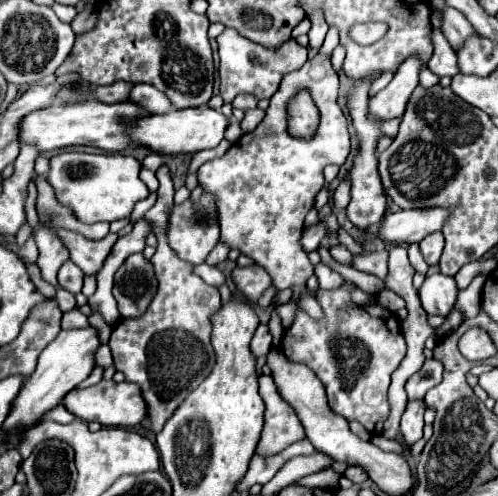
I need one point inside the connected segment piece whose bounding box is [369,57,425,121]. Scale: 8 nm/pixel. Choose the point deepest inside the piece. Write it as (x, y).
(390, 102)

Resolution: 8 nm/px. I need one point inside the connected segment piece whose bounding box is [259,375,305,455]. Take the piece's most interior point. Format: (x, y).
(282, 427)

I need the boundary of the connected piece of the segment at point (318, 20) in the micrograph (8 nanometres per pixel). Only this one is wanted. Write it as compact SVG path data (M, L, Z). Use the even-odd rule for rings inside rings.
M311 11L307 15L307 19L311 21L311 29L309 29L309 45L313 49L319 49L323 45L323 39L325 39L325 33L329 29L325 17L323 17L323 11Z

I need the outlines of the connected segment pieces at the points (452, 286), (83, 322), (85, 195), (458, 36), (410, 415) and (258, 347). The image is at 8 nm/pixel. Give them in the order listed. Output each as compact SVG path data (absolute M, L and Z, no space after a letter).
M441 273L427 275L419 289L421 305L427 311L427 315L443 315L443 317L453 309L457 301L457 293L459 289L455 279Z
M77 307L67 311L67 313L63 313L61 329L83 329L83 327L89 327L89 321Z
M59 153L51 159L49 183L55 189L57 199L71 207L75 217L83 223L97 221L115 221L129 217L133 205L149 195L147 185L139 179L141 163L135 157L121 153L103 153L103 155L87 155L87 153Z
M445 7L441 11L441 31L447 37L447 41L453 45L453 49L459 49L465 37L475 33L475 29L465 19L465 15L453 7Z
M407 401L407 409L401 417L401 433L407 445L413 445L423 437L423 413L425 401Z
M259 325L257 331L255 331L255 337L253 337L253 341L251 341L253 353L255 353L257 357L267 355L269 349L271 349L271 345L273 345L273 337L271 337L271 333L269 333L269 327L267 327L267 325Z

